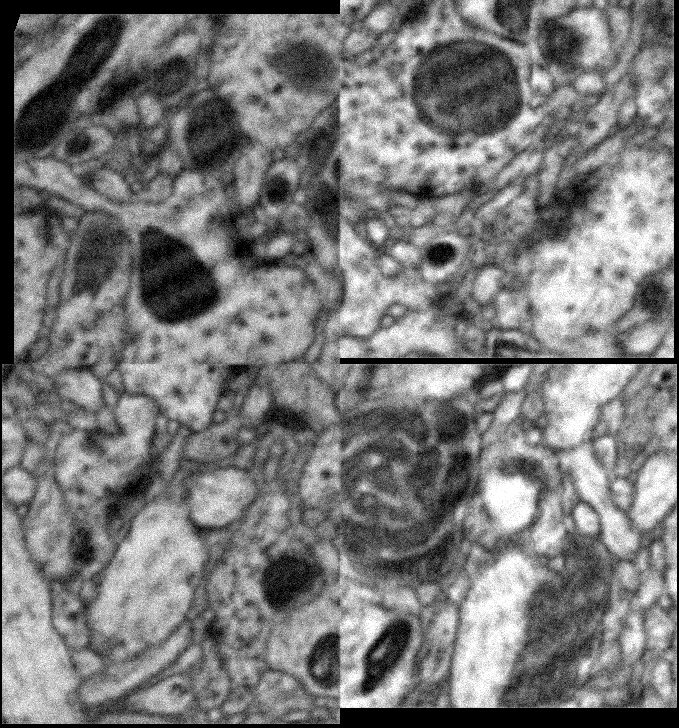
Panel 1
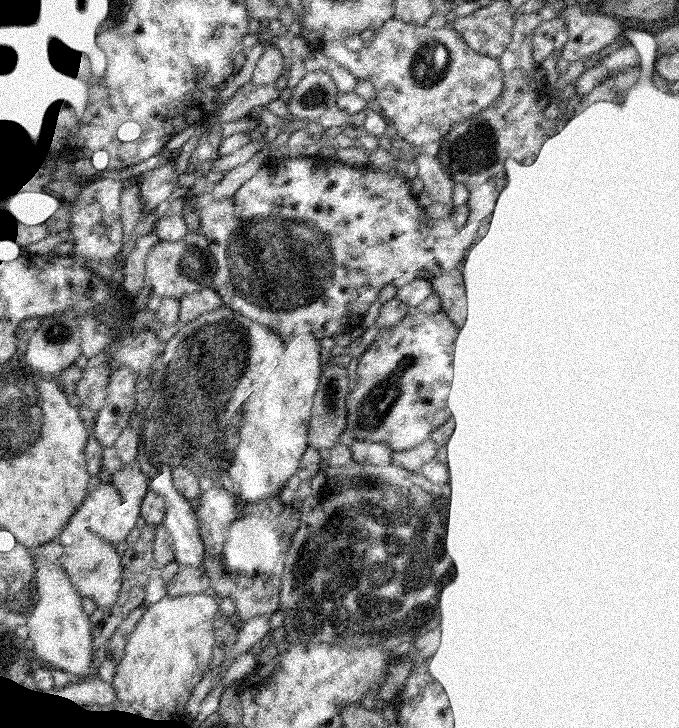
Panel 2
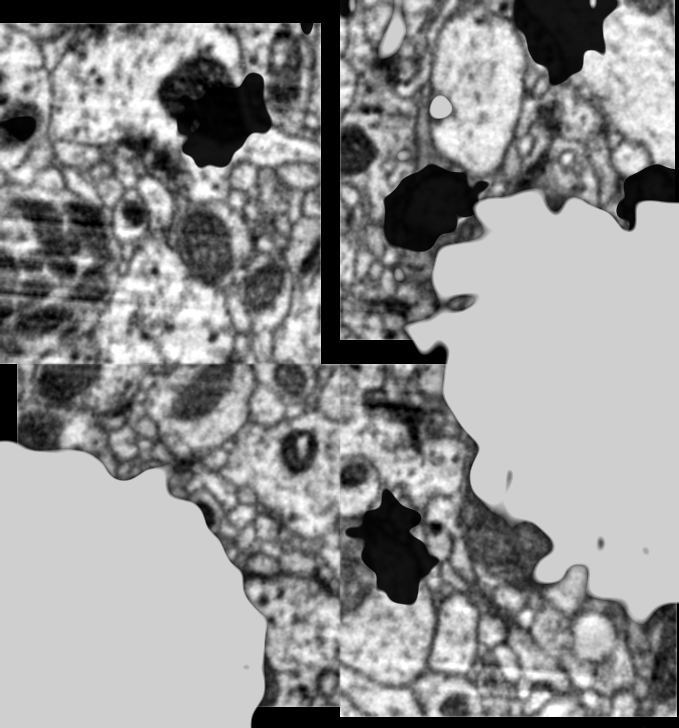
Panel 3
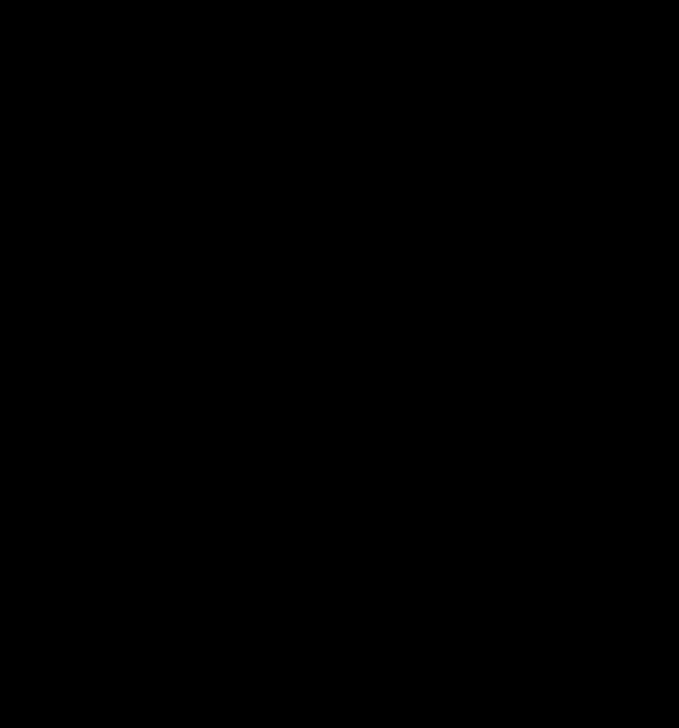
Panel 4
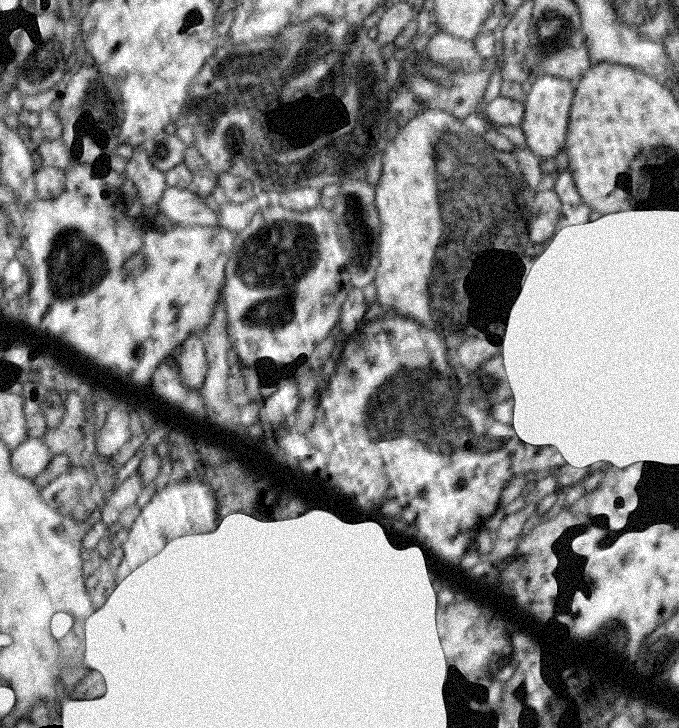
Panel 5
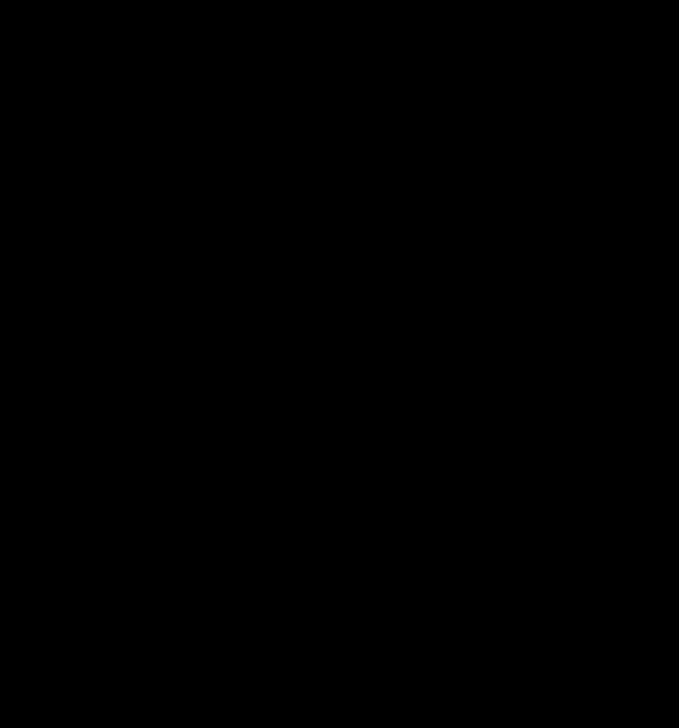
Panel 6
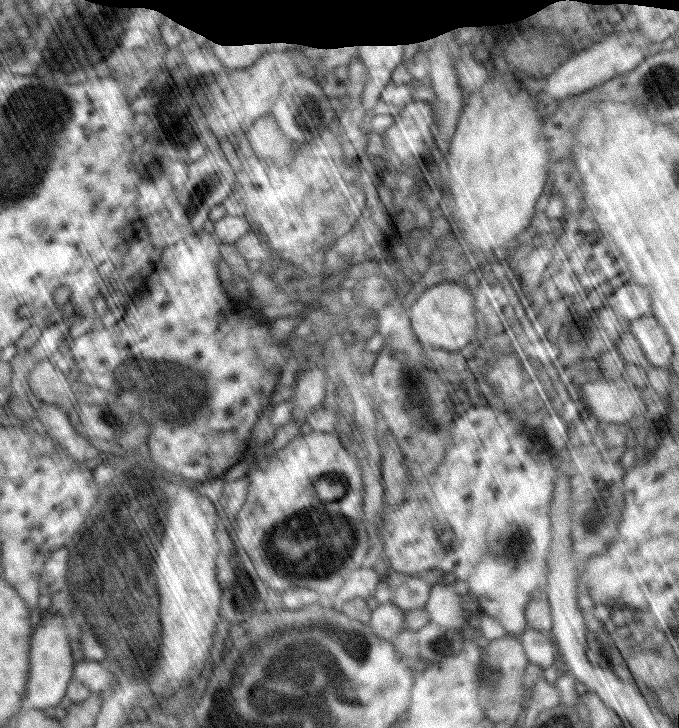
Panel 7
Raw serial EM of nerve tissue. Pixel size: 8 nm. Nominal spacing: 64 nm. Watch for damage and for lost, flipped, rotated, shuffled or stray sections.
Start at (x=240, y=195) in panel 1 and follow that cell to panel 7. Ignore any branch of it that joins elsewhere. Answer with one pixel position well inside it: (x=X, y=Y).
(x=444, y=606)

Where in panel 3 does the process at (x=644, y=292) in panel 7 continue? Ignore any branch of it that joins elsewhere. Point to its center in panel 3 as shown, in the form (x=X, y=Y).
(x=630, y=160)

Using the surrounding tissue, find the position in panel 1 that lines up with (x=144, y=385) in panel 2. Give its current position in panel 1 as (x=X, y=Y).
(x=608, y=635)

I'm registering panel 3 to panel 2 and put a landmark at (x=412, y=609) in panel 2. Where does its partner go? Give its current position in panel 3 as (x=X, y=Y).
(x=67, y=313)

